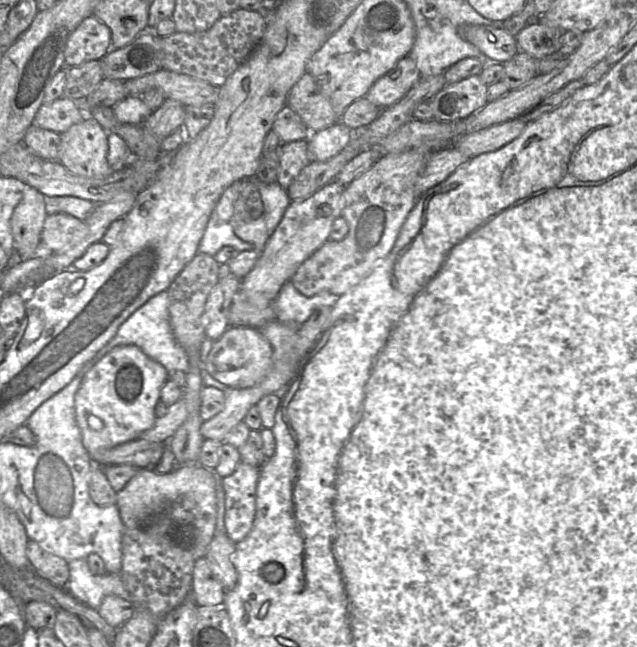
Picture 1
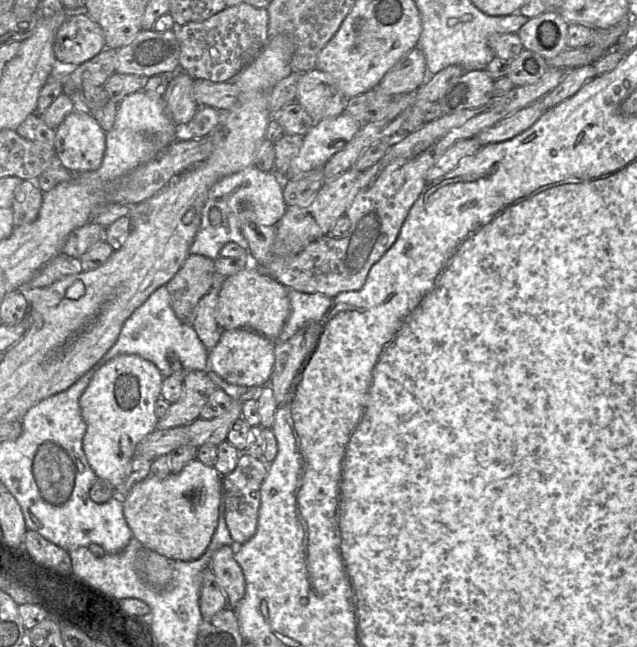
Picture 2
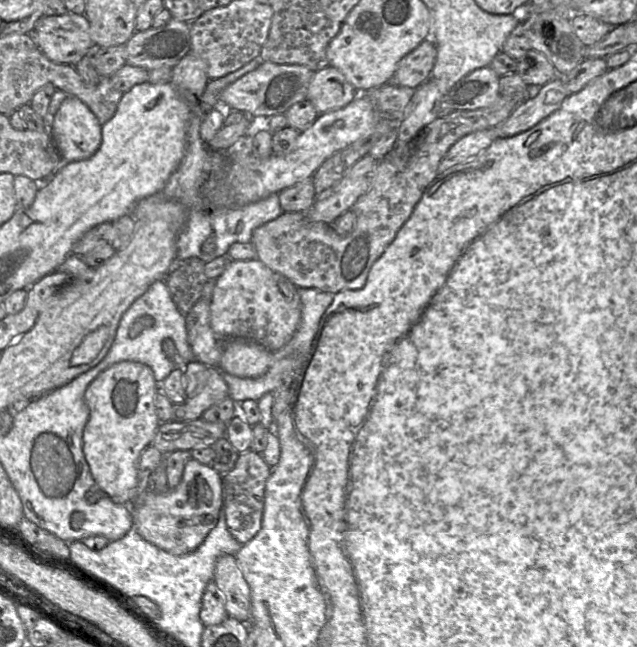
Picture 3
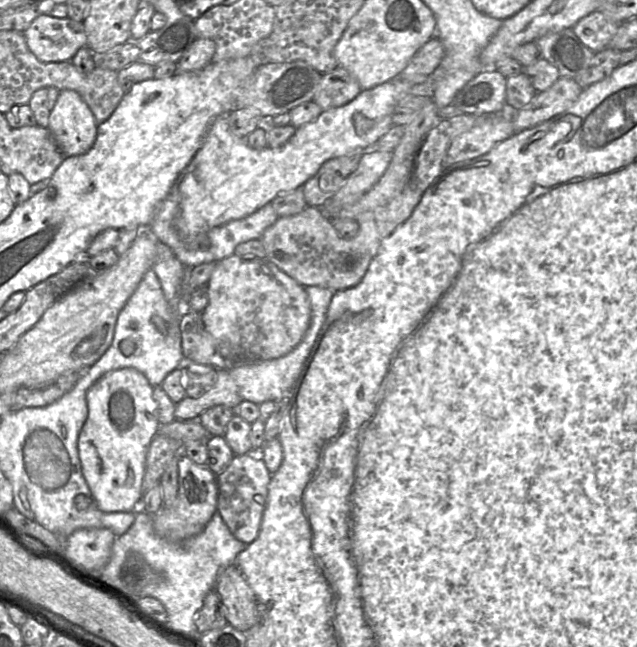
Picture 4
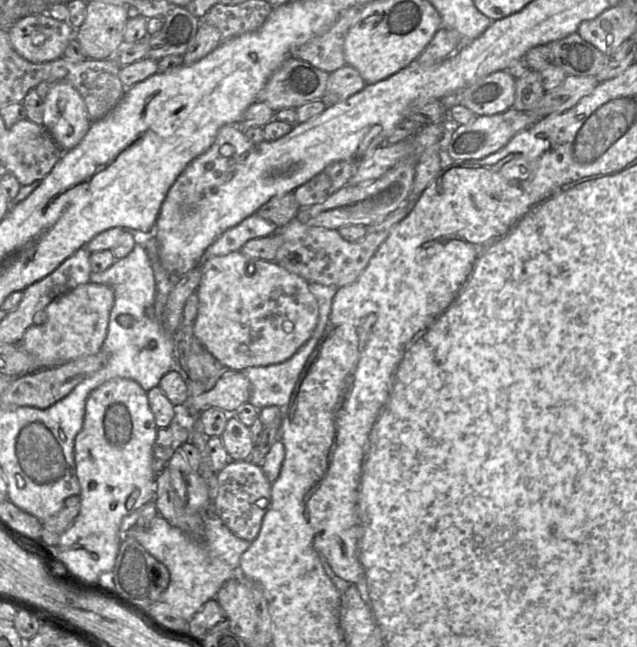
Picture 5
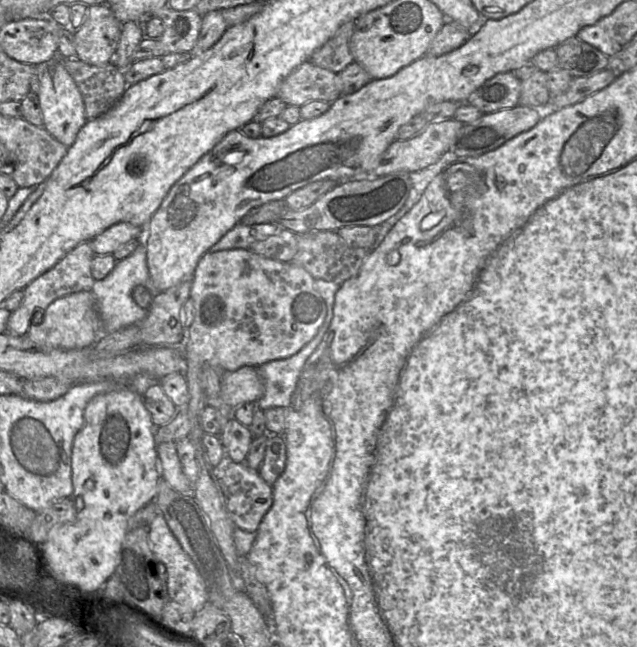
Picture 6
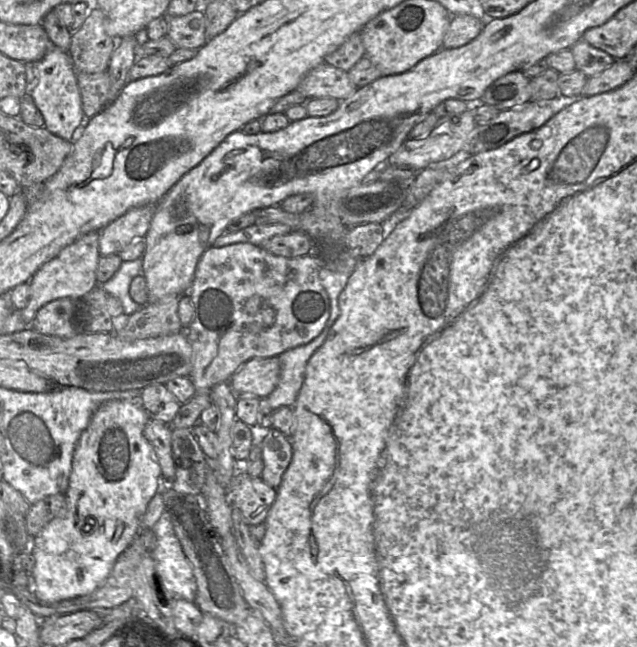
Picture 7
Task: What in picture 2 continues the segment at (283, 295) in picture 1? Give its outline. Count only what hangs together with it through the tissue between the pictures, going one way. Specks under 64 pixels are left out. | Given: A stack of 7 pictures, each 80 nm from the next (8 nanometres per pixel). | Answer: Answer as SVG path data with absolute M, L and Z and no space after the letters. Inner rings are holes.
M288 289L290 313L277 342L290 339L307 321L320 322L328 311L332 299L322 293L304 293Z

